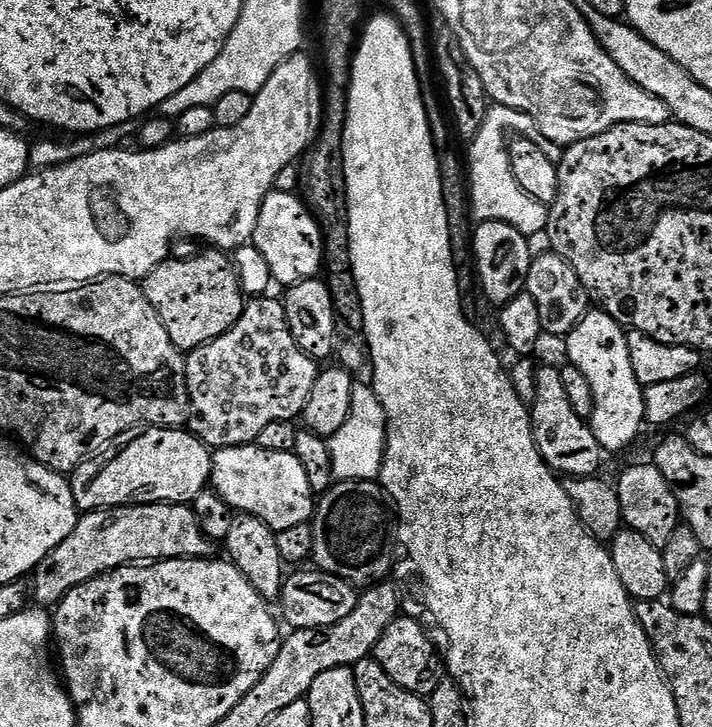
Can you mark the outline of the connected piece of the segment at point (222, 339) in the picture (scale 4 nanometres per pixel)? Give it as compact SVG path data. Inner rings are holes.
M249 299L244 305L244 312L231 330L187 353L184 361L188 387L186 428L213 450L256 444L262 430L266 430L270 422L295 421L303 413L310 398L310 390L314 390L318 375L317 361L306 355L298 342L294 342L294 334L290 334L290 326L286 322L283 303L279 299L268 299Z

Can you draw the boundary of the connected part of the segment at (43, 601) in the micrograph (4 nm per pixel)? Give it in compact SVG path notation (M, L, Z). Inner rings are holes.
M130 504L123 508L85 512L77 519L70 538L50 550L35 568L30 592L39 607L52 610L70 590L117 568L141 562L208 558L213 555L212 548L213 541L202 532L194 510L186 504Z

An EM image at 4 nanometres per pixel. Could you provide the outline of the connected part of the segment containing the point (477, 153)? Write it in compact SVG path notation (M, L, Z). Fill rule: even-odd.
M501 104L489 107L486 122L482 122L482 130L478 130L478 134L470 142L469 148L472 149L469 150L468 156L466 152L466 172L470 177L470 212L477 221L493 220L514 226L514 230L528 237L530 256L536 259L552 251L550 234L547 230L548 208L534 202L534 198L530 198L530 194L526 194L522 186L518 186L510 170L508 157L510 134L535 137L537 130L534 118L530 118L525 112Z

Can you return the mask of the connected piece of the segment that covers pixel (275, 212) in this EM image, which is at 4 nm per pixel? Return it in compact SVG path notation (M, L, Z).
M269 192L262 202L262 210L258 214L258 226L254 230L251 243L256 245L262 258L266 258L266 266L270 266L270 274L277 285L291 286L311 280L321 275L324 262L324 233L312 215L309 205L299 195L291 192Z

